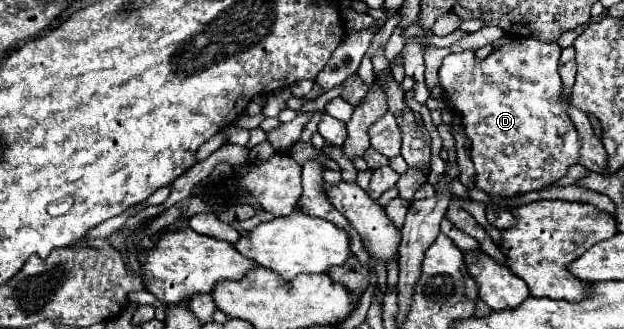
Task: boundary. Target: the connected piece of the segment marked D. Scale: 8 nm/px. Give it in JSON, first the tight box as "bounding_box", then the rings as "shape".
{"bounding_box":[438,38,580,198],"shape":[[[522,38],[494,50],[482,62],[476,62],[474,52],[450,54],[438,70],[446,100],[464,118],[464,130],[472,140],[476,186],[492,198],[540,190],[578,162],[580,142],[562,100],[558,60],[556,42]]]}

